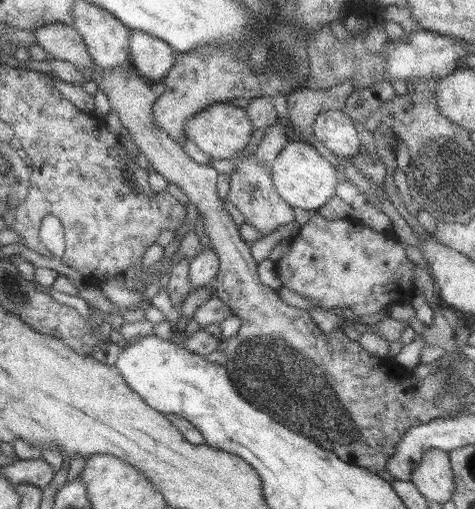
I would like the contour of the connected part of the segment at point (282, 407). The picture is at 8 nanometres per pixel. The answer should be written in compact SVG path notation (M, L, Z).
M47 23L32 32L37 38L37 44L50 54L52 60L70 61L80 71L85 72L88 79L94 79L99 83L99 95L106 95L111 105L110 111L114 110L120 116L123 127L132 134L139 153L143 153L150 166L158 170L168 183L180 188L196 206L198 215L203 219L204 234L208 236L210 245L214 247L219 258L214 295L227 303L233 314L242 320L240 332L234 337L222 340L218 350L228 358L225 366L230 379L244 399L260 410L268 412L272 419L283 423L292 431L308 435L327 450L332 450L345 463L376 473L386 470L388 460L396 453L398 443L410 428L436 418L450 417L449 413L445 413L437 406L437 399L445 394L445 381L451 377L450 369L440 369L420 380L414 376L414 368L398 365L392 358L374 357L364 349L364 346L351 341L340 328L333 330L331 334L323 333L313 321L308 309L303 310L286 304L275 289L261 282L256 271L257 262L251 255L250 244L241 237L239 227L218 195L218 171L208 164L192 161L185 149L155 122L154 104L160 97L160 91L156 91L156 87L152 89L151 81L124 70L134 69L131 63L119 65L114 69L98 67L91 58L80 32L74 26Z

